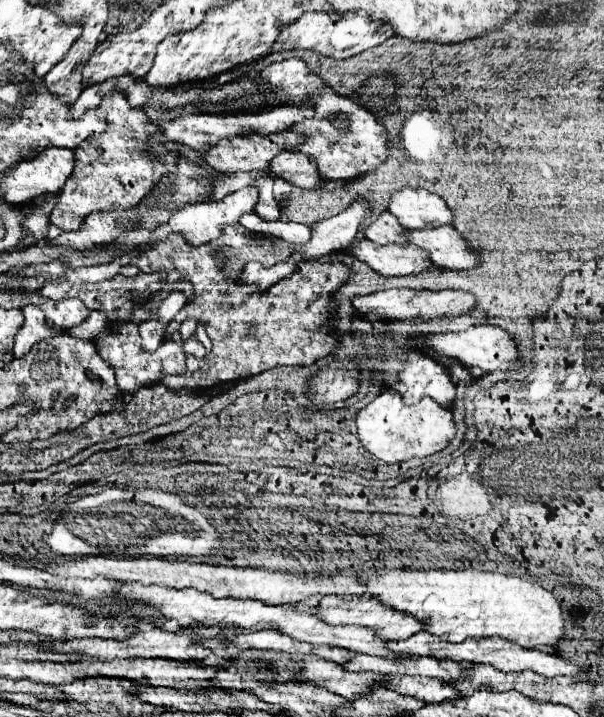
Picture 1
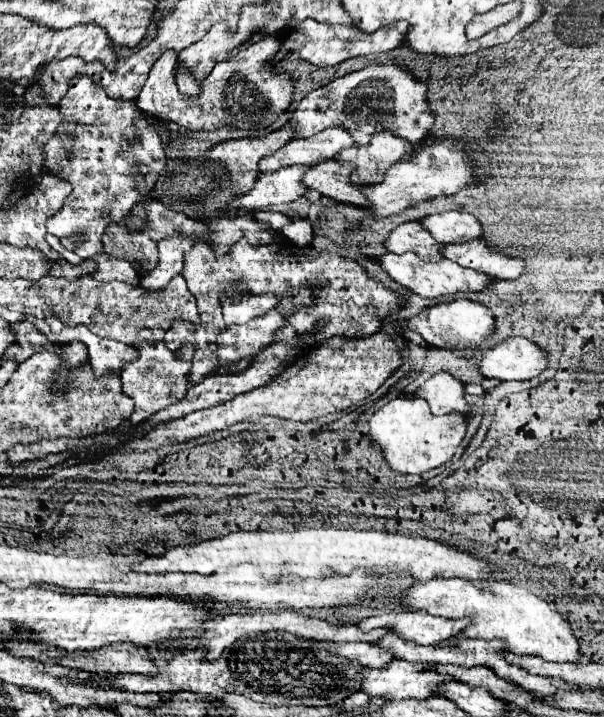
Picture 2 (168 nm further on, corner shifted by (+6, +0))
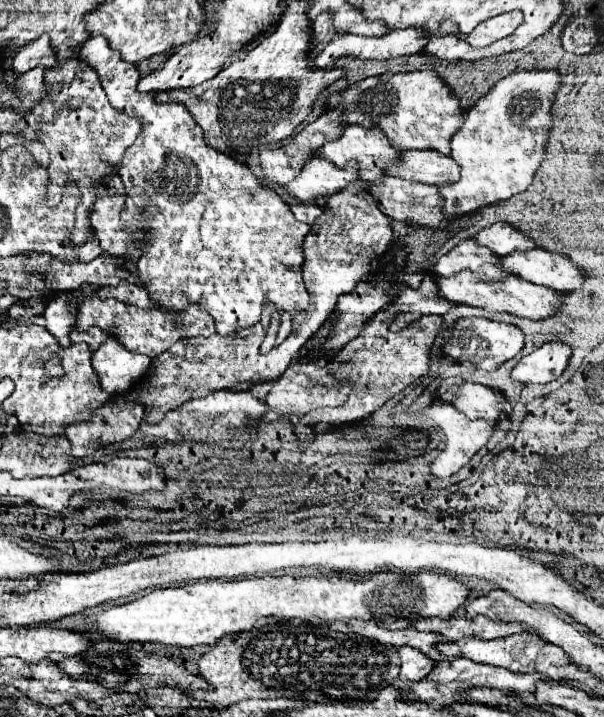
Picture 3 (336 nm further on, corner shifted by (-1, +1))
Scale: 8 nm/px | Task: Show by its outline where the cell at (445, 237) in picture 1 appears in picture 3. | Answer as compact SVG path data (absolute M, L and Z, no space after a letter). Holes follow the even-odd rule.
M544 249L530 251L512 251L498 257L498 267L502 271L514 273L520 279L526 279L536 285L544 285L556 291L572 291L582 285L582 271L562 255L548 253Z

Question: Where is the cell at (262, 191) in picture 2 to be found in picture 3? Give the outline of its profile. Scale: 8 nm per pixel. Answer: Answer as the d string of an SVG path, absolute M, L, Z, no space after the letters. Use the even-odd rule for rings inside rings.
M310 159L300 175L284 185L286 193L296 201L312 201L322 195L332 195L358 179L358 167L336 167L326 159Z

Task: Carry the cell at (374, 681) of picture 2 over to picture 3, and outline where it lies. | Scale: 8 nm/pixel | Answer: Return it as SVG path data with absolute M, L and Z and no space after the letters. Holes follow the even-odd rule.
M454 657L454 659L442 659L438 665L432 667L430 675L426 675L426 681L434 683L466 683L470 687L492 687L506 693L524 693L534 691L536 681L548 681L544 675L534 673L512 673L502 667L474 663L470 659Z

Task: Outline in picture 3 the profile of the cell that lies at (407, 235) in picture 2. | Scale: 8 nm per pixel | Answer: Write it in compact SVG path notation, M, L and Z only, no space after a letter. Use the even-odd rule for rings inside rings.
M468 239L468 241L460 241L452 251L438 257L432 271L436 275L452 275L462 269L470 269L478 273L480 279L506 277L508 273L500 271L496 263L498 263L498 255L494 255L486 247L480 247Z

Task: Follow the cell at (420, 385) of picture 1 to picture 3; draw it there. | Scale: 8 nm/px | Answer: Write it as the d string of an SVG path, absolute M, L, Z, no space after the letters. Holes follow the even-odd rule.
M464 381L464 383L452 385L446 391L446 399L450 401L452 407L456 407L458 411L464 411L466 417L486 419L486 421L494 423L500 415L498 403L504 397L500 393L496 393L494 389L490 389L490 387Z

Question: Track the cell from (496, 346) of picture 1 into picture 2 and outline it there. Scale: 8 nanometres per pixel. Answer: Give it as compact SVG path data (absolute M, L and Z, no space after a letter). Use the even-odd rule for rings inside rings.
M509 338L489 350L483 350L479 368L485 378L495 380L531 380L547 368L549 356L527 338Z

